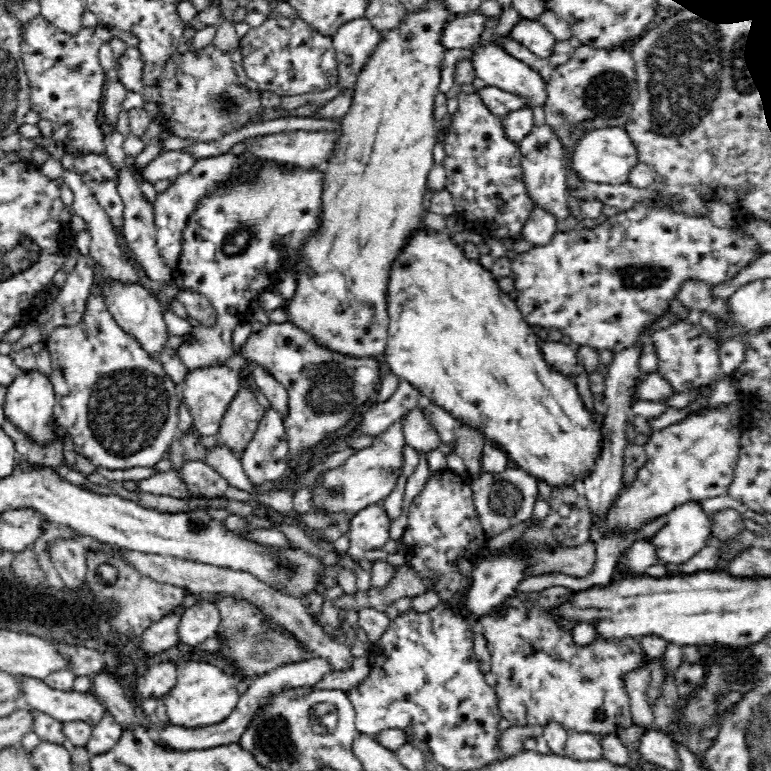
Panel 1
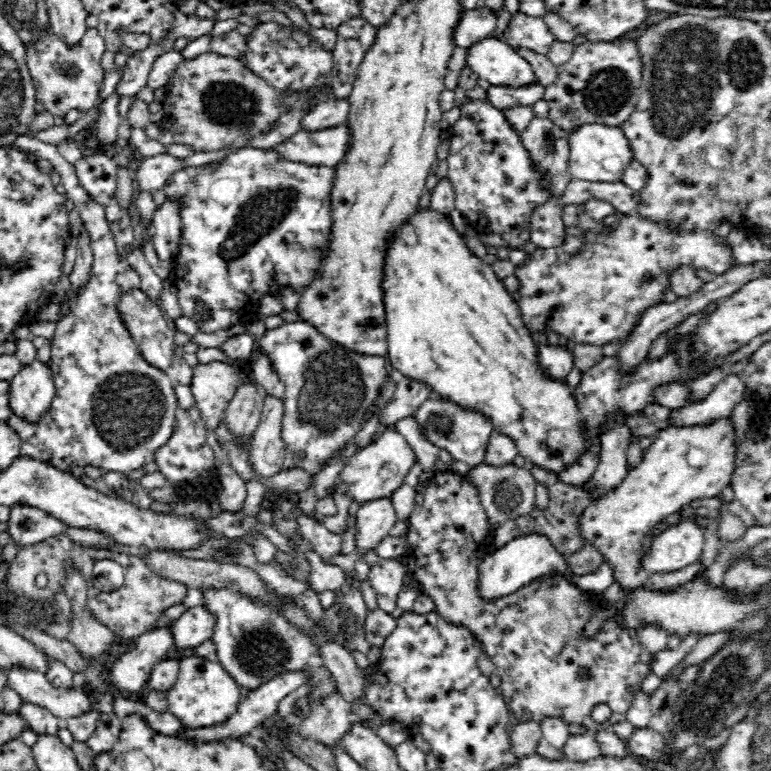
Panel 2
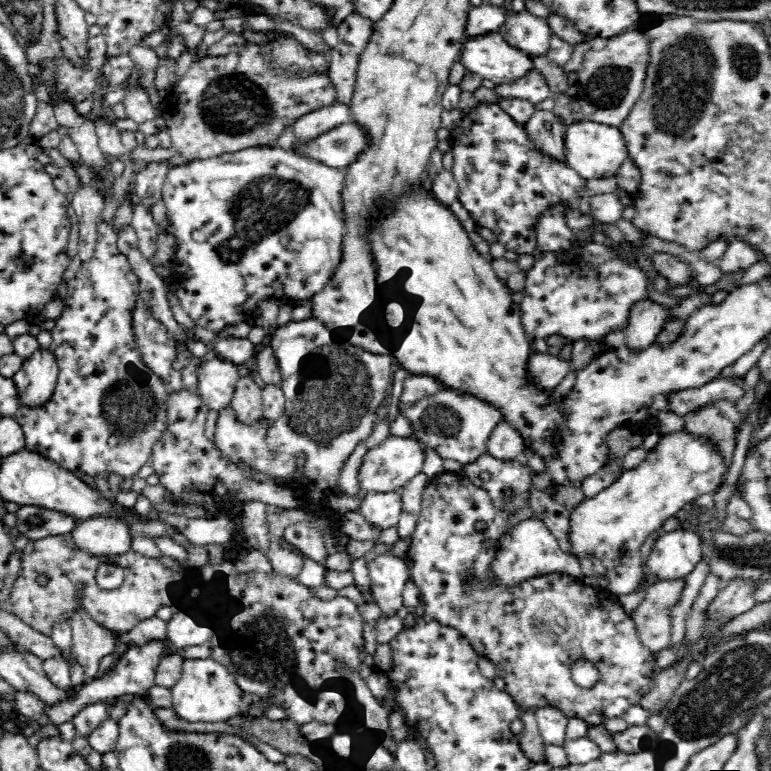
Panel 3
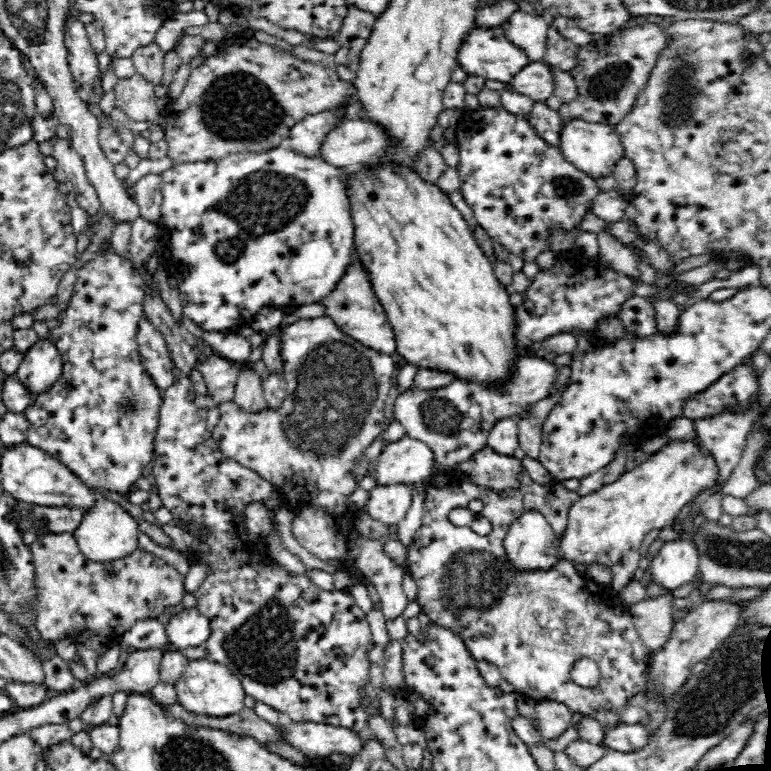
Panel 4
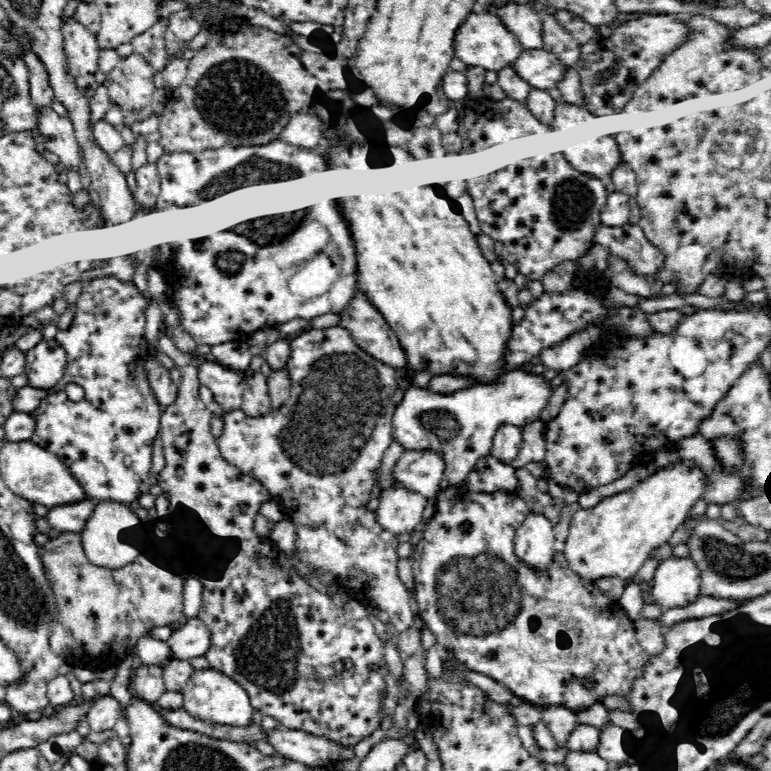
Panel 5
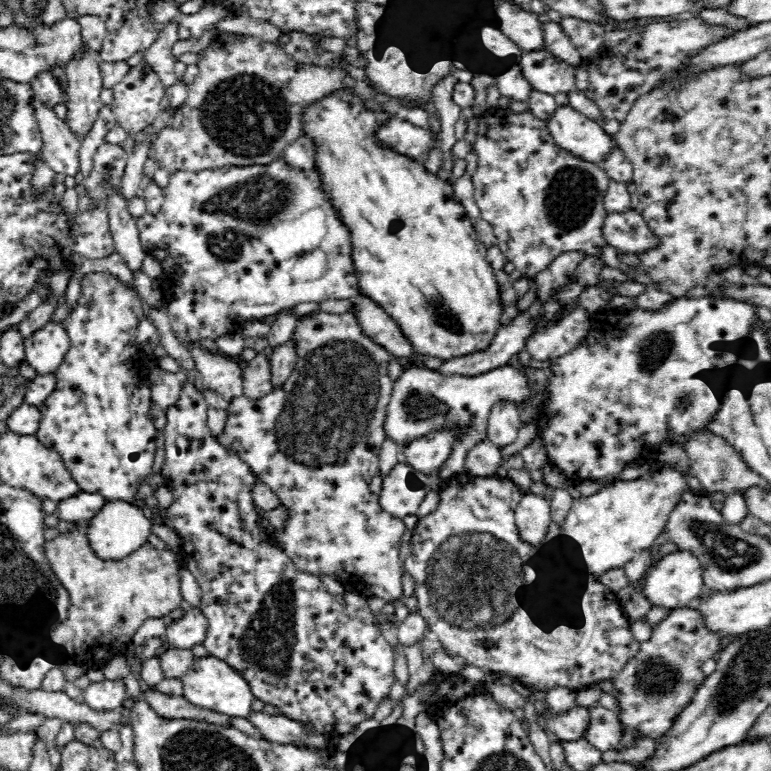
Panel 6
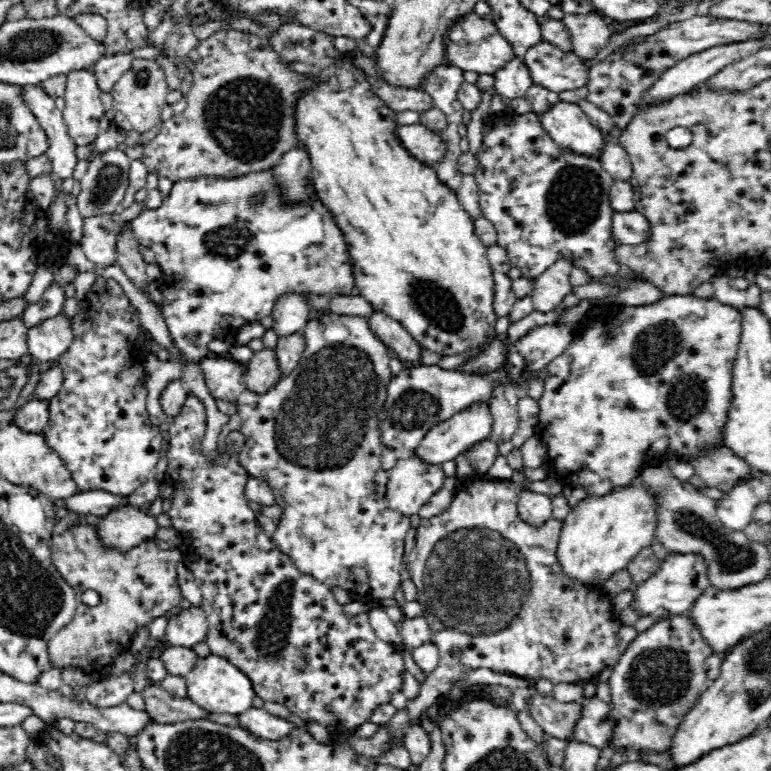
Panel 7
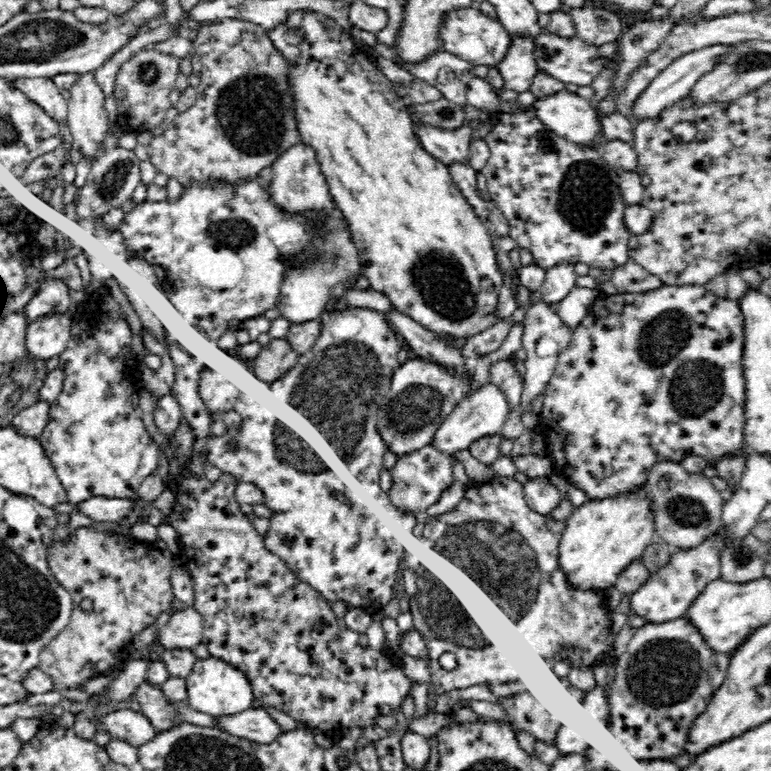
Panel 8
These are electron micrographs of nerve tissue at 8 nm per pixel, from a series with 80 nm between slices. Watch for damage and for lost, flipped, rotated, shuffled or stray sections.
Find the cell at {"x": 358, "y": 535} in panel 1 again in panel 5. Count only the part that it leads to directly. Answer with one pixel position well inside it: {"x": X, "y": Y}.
{"x": 400, "y": 510}

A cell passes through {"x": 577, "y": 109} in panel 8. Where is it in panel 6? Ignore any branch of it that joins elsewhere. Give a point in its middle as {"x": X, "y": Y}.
{"x": 576, "y": 133}

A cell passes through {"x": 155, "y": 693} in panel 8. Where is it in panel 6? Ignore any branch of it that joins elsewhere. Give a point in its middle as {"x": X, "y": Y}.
{"x": 168, "y": 707}

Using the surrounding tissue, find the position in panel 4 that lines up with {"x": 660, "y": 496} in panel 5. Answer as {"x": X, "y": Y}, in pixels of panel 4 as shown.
{"x": 657, "y": 485}

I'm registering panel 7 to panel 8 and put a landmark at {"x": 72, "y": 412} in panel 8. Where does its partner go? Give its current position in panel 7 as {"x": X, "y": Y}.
{"x": 79, "y": 405}

